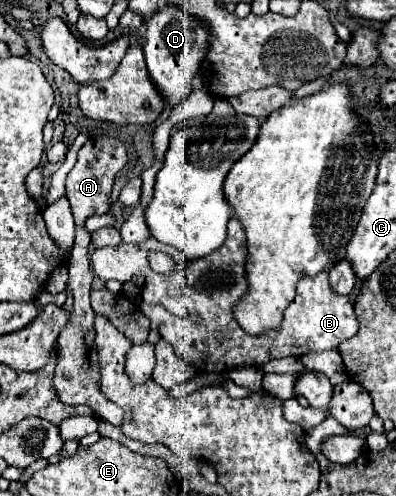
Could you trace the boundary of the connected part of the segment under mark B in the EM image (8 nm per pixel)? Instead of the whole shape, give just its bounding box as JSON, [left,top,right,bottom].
[116,217,358,373]

